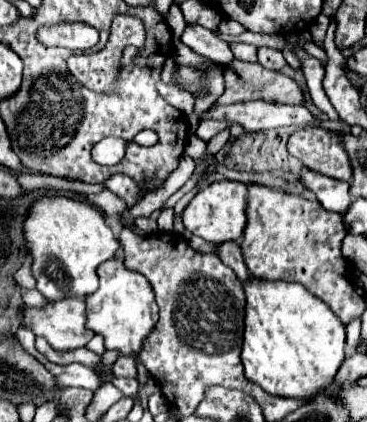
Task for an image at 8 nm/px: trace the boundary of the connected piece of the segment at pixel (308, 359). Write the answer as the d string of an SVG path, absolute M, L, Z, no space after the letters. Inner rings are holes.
M249 276L245 290L245 332L241 362L245 376L265 392L285 398L311 398L333 382L345 358L345 324L305 286Z

